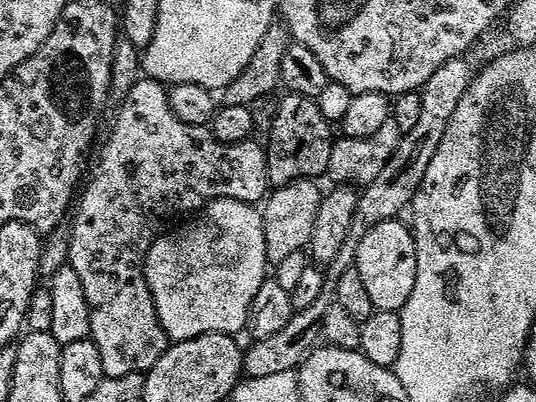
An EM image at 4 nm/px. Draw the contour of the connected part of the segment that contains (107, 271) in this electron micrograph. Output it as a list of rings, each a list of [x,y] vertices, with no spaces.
[[[140,76],[133,84],[133,88],[129,88],[129,92],[118,103],[119,111],[115,114],[115,123],[111,126],[111,135],[108,136],[107,143],[104,144],[103,151],[99,154],[99,163],[96,164],[95,171],[91,174],[91,179],[89,179],[89,174],[81,193],[78,195],[77,201],[74,203],[73,217],[70,219],[70,222],[72,222],[71,226],[69,225],[69,237],[67,239],[69,244],[67,261],[73,268],[73,272],[77,272],[77,276],[81,279],[81,288],[85,288],[85,300],[89,304],[89,324],[91,325],[89,337],[97,344],[97,352],[101,352],[101,368],[103,369],[104,378],[125,378],[129,374],[145,372],[167,351],[169,339],[167,333],[161,328],[159,317],[153,304],[153,296],[149,292],[147,281],[143,275],[143,261],[147,255],[147,249],[151,246],[151,242],[157,237],[157,231],[160,229],[158,226],[162,222],[169,221],[174,214],[188,213],[187,215],[190,215],[192,212],[198,211],[213,198],[232,198],[233,200],[259,204],[264,201],[265,195],[269,190],[269,183],[267,181],[267,151],[260,143],[258,146],[255,140],[222,142],[211,135],[210,129],[207,126],[194,126],[188,122],[182,122],[173,112],[173,108],[167,99],[167,92],[168,87],[164,83],[146,76]]]

